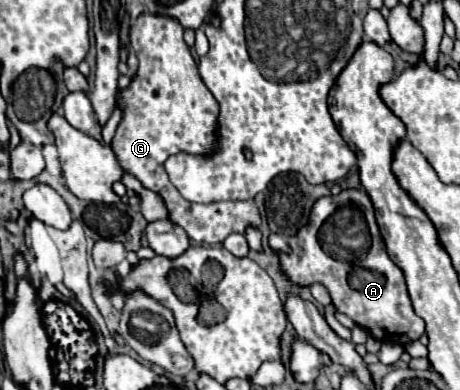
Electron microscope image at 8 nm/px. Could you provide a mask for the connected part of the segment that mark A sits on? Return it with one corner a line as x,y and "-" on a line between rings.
343,190
339,196
319,198
319,202
315,202
313,206
309,224
303,226
303,230
299,230
297,236
289,240
289,246
291,246
289,256
279,252
283,270
289,274
289,278
305,286
313,282
321,282
329,290
337,310
347,314
357,326
365,328
377,340
409,344
425,334
425,322
413,312
403,272
397,264
393,264
393,260
385,252
385,244
381,240
375,222
373,204
363,190

